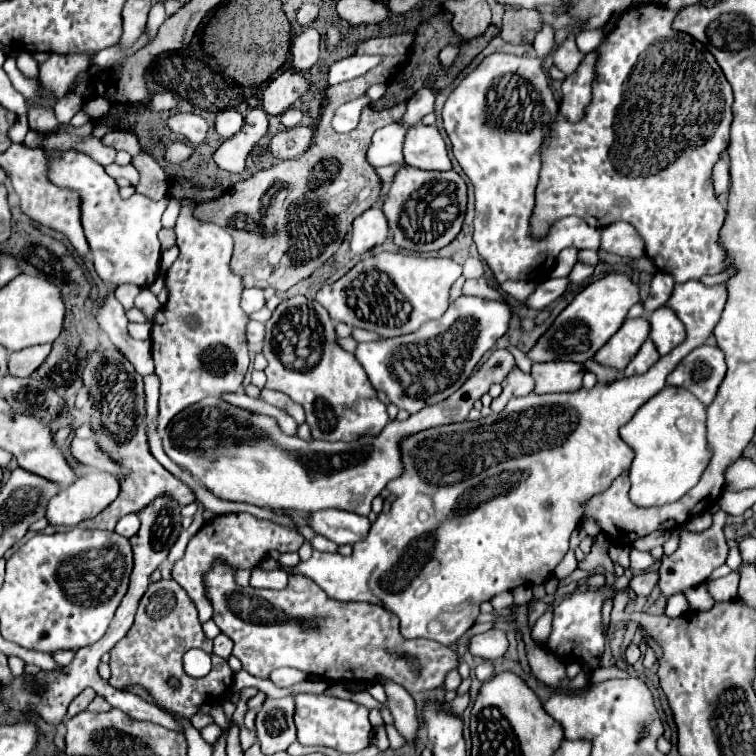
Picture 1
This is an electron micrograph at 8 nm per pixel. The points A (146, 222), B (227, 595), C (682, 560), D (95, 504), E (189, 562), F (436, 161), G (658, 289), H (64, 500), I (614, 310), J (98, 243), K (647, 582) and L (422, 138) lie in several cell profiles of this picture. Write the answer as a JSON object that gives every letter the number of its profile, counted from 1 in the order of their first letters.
{"A":1,"B":2,"C":3,"D":4,"E":5,"F":6,"G":7,"H":4,"I":8,"J":1,"K":9,"L":6}

